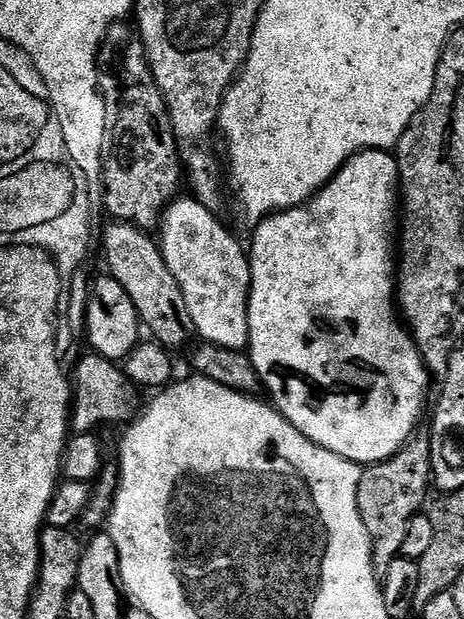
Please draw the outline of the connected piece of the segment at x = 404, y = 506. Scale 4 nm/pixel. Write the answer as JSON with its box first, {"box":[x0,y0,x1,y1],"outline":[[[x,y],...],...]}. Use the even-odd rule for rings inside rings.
{"box":[357,436,432,571],"outline":[[[412,436],[392,458],[386,458],[384,462],[368,465],[363,470],[363,475],[357,488],[357,508],[361,520],[371,537],[371,563],[376,571],[386,571],[388,564],[401,555],[401,543],[405,541],[405,531],[409,529],[409,520],[424,509],[427,498],[427,486],[432,485],[431,476],[431,440],[430,437]]]}

